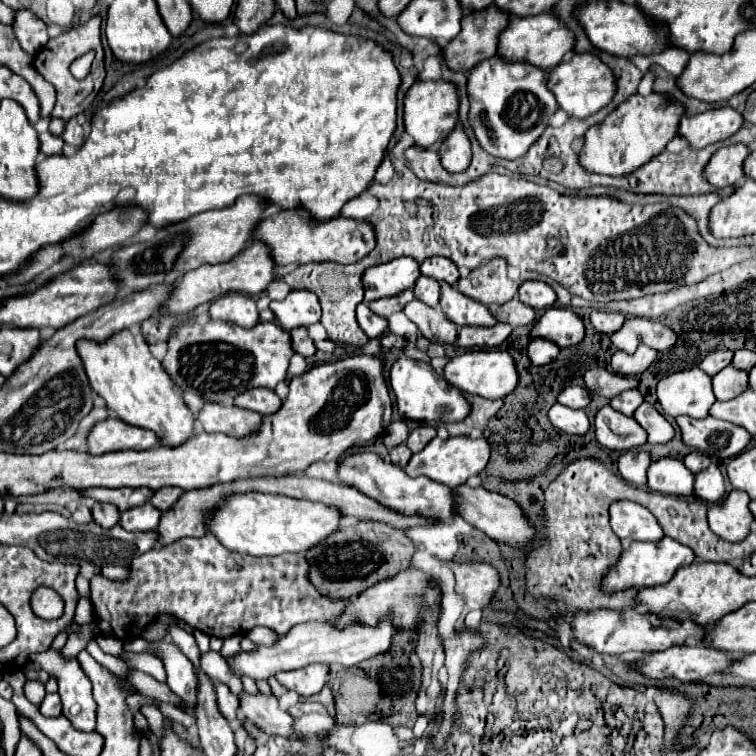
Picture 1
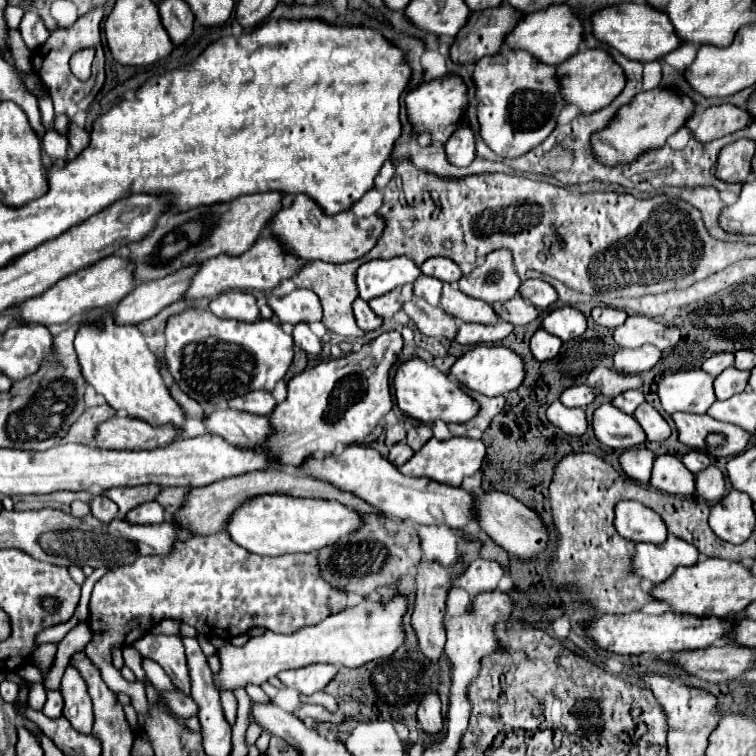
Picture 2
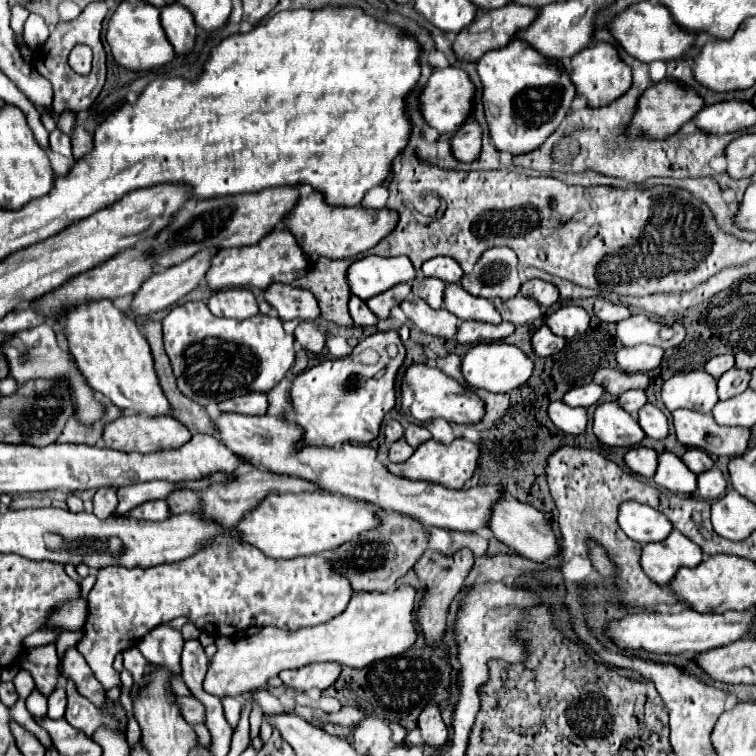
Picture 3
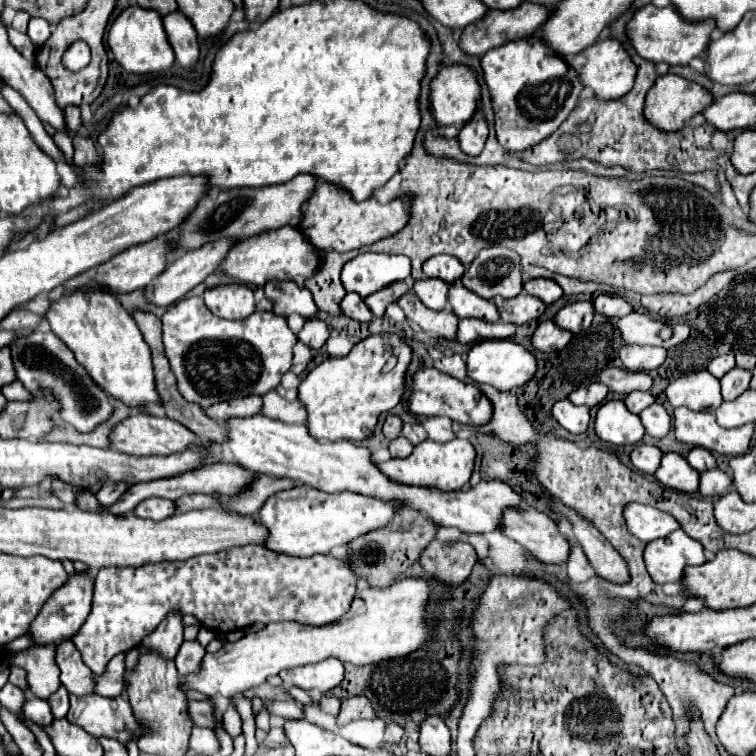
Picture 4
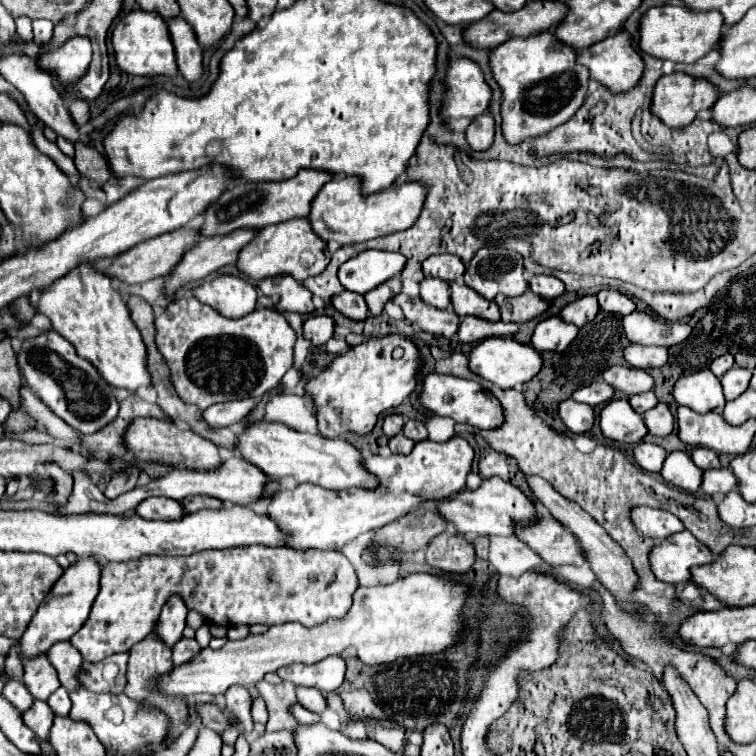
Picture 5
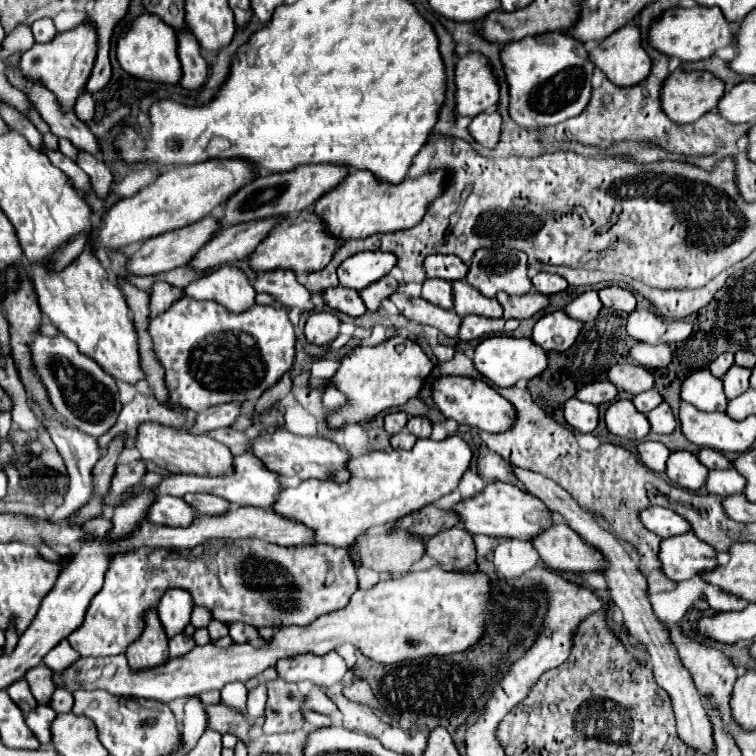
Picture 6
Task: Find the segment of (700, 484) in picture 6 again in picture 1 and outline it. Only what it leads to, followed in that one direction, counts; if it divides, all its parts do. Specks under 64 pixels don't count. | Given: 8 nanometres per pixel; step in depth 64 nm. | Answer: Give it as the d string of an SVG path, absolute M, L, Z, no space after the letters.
M660 458L648 468L648 486L654 492L672 496L692 496L694 494L694 474L686 470L682 460Z

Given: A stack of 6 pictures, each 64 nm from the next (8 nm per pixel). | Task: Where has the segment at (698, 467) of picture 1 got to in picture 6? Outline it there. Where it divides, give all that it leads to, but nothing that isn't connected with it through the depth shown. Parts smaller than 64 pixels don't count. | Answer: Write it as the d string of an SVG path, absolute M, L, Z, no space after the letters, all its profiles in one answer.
M702 448L700 454L698 454L698 460L704 462L704 466L708 466L710 470L712 468L720 468L720 470L726 470L726 468L732 468L732 460L728 460L722 452L718 450L712 450L712 448Z

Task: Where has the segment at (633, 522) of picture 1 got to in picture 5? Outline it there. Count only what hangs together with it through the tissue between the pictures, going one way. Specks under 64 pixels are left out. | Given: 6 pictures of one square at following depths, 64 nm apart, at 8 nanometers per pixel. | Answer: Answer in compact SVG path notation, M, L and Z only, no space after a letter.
M648 506L634 508L632 510L632 522L640 534L656 538L656 540L664 540L664 538L684 530L684 524L680 522L680 518L672 516L666 510L648 508Z

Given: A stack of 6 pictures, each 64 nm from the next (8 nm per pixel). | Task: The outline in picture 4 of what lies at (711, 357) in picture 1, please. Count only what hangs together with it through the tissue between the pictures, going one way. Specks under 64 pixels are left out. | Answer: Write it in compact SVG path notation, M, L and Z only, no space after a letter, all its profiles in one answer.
M724 354L724 356L718 356L714 358L710 364L708 364L708 370L716 376L716 378L722 378L728 370L734 368L734 354Z

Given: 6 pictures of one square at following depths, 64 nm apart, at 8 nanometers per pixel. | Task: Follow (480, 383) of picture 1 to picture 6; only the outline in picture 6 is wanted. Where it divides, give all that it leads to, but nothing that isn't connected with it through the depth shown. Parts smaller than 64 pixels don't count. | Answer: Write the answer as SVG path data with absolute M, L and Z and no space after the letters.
M488 336L476 346L474 354L476 370L494 382L496 386L512 386L520 378L536 378L548 366L548 354L532 338L514 338L514 336Z

